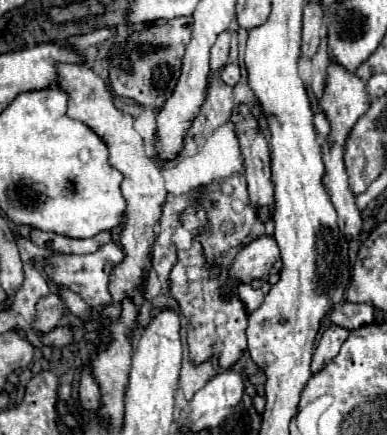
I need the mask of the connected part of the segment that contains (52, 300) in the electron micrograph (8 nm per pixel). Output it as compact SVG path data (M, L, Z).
M47 295L37 303L37 317L33 323L33 329L43 335L57 327L59 319L63 317L63 303L59 295Z

